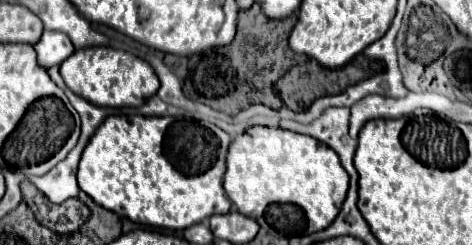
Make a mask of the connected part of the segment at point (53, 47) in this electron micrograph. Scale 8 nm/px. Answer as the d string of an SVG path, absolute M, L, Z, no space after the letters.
M44 31L40 43L36 43L34 49L38 51L38 63L44 69L60 65L64 59L68 59L74 53L74 45L68 39L68 35L56 31Z

